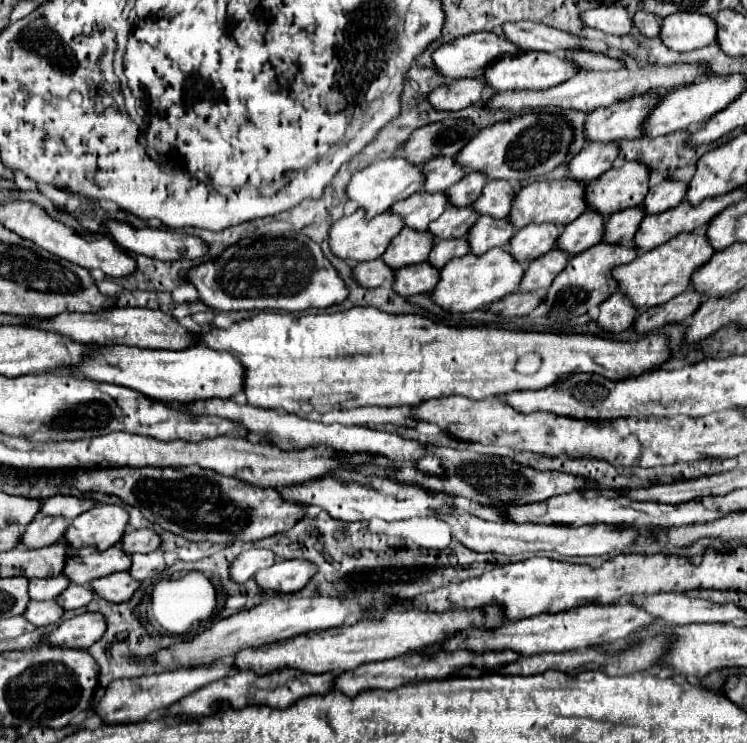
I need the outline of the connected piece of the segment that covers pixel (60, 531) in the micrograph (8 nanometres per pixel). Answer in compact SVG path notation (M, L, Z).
M38 515L26 529L22 545L24 547L46 547L64 537L70 521L60 515Z

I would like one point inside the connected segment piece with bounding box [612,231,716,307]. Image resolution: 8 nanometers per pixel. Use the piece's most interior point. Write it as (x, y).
(652, 278)

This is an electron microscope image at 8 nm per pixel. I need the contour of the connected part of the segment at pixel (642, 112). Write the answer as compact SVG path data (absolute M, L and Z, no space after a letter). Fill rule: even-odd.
M642 93L628 101L614 103L612 107L600 107L586 119L586 137L590 141L614 141L644 137L644 119L660 103L662 95Z

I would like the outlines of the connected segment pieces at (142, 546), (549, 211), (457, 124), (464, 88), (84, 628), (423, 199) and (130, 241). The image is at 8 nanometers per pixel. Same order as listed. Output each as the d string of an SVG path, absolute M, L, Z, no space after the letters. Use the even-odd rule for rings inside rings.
M134 529L126 533L126 539L122 539L122 547L128 553L150 553L160 547L162 539L154 529Z
M568 177L558 181L540 179L518 191L508 219L514 223L516 229L522 229L530 223L554 223L558 227L564 227L572 223L572 219L580 217L584 211L588 211L588 199L586 199L586 185L582 181L568 179Z
M444 119L416 129L398 151L412 165L424 165L434 157L456 157L474 139L476 125L470 119Z
M464 77L464 79L450 79L442 87L436 87L430 95L430 103L436 109L444 111L458 111L482 99L482 91L486 89L484 77Z
M82 613L78 617L72 617L56 631L48 635L48 643L58 645L58 647L82 647L88 649L92 643L96 643L104 633L108 625L104 621L104 615L98 613Z
M418 191L408 199L394 203L392 213L402 215L406 227L412 227L416 231L426 231L428 225L436 221L446 211L448 205L450 205L450 199L446 193Z
M106 223L114 241L130 253L154 257L160 261L202 259L210 247L196 235L170 231L170 229L134 229L128 223Z

